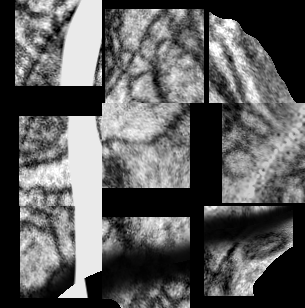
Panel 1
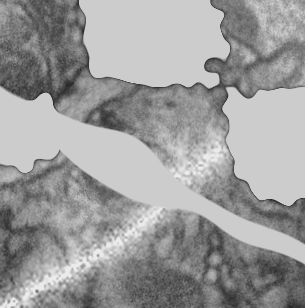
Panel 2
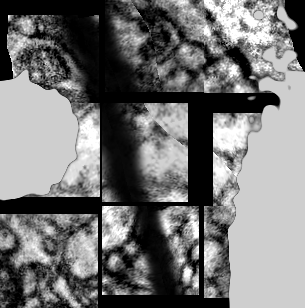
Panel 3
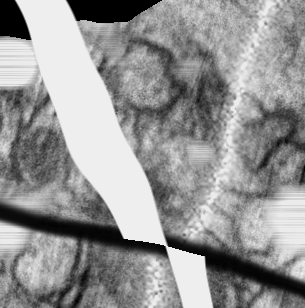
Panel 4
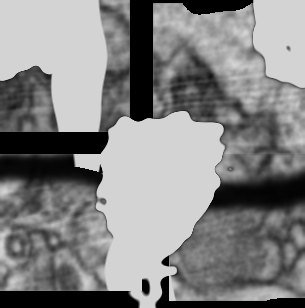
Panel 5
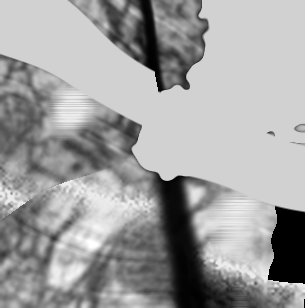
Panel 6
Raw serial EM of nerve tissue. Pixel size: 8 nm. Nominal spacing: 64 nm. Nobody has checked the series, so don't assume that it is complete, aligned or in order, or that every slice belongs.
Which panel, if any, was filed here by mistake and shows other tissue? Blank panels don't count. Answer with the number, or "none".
none

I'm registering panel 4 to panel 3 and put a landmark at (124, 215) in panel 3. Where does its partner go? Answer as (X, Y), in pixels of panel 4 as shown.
(63, 257)

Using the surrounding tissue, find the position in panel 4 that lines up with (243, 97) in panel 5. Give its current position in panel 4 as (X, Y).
(262, 97)

